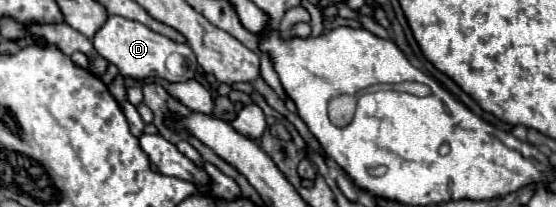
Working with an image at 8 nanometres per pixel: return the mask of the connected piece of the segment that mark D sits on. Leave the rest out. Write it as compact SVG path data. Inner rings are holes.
M109 16L109 20L101 26L101 30L93 36L93 46L95 50L109 60L111 64L115 64L121 72L121 76L131 76L131 78L159 78L159 80L169 80L169 82L181 82L181 80L189 80L195 74L197 68L197 60L193 50L187 44L177 44L173 40L169 40L167 36L161 36L153 30L149 30L147 26L121 18L121 16ZM169 54L181 54L185 58L185 74L183 76L173 76L169 74L165 60Z

